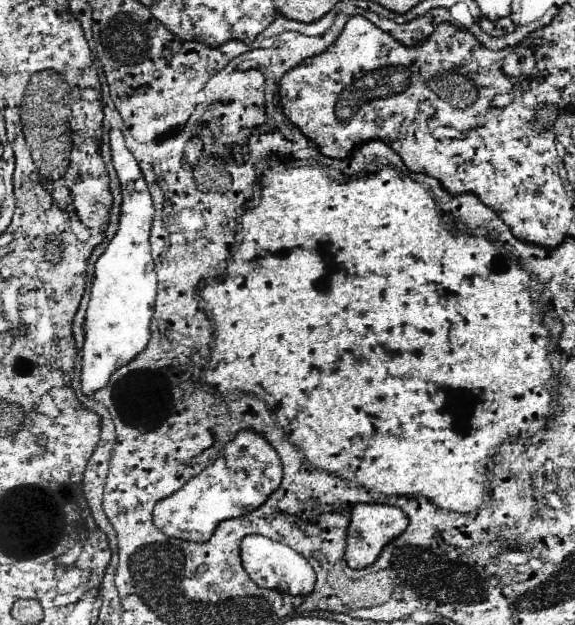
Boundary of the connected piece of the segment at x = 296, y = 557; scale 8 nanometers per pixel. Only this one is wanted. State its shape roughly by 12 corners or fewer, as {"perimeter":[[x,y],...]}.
{"perimeter":[[245,535],[241,561],[259,585],[307,595],[315,571],[295,549]]}

